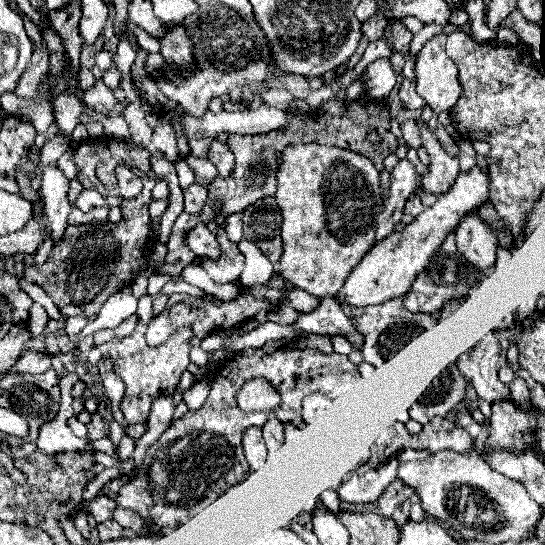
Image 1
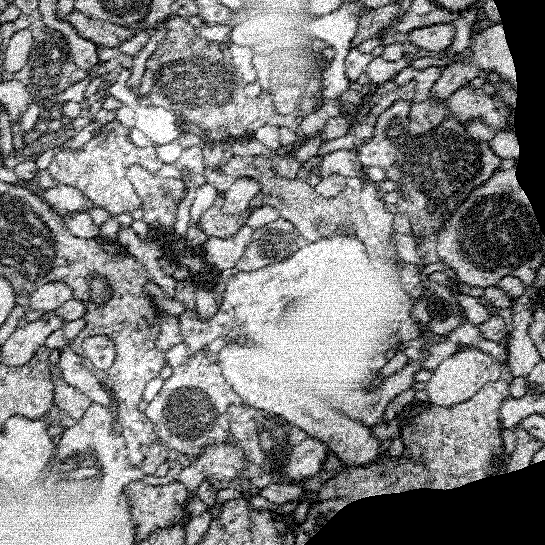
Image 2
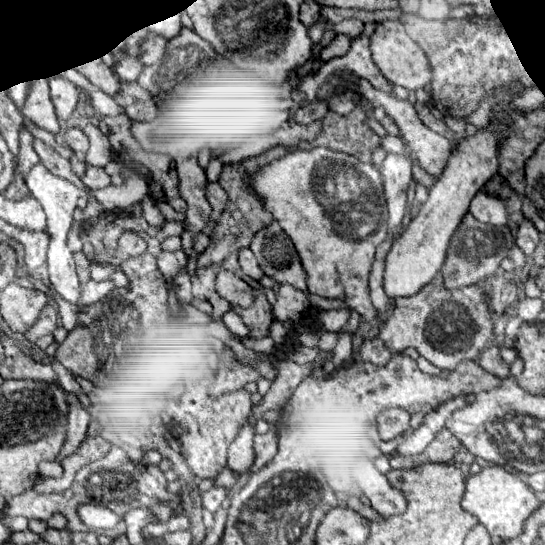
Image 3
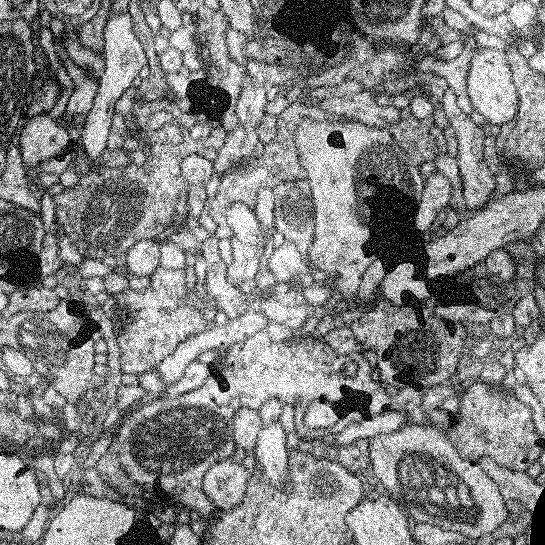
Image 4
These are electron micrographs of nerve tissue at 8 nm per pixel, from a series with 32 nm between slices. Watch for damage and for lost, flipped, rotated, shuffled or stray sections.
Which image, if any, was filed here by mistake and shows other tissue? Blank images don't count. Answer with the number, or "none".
none

